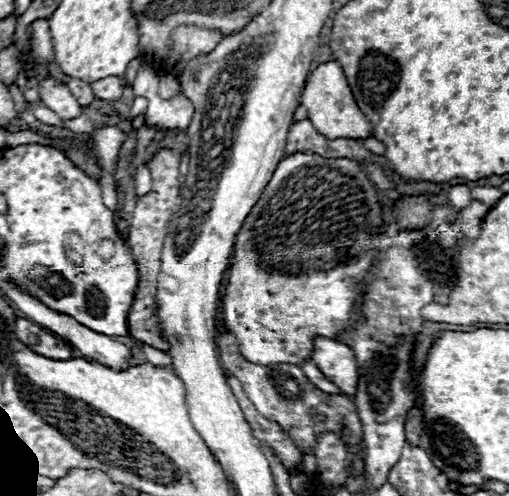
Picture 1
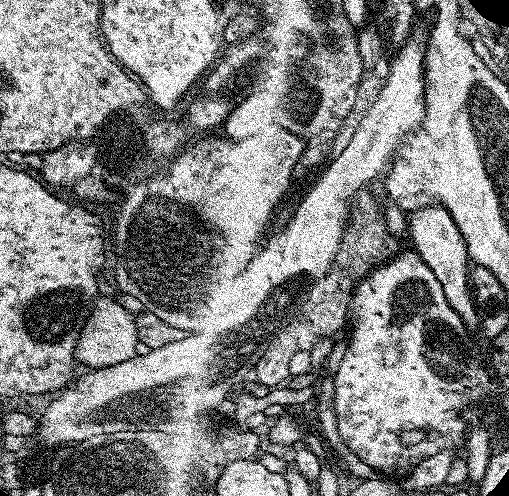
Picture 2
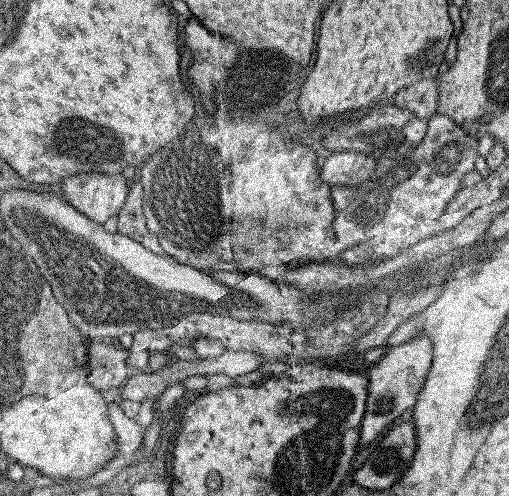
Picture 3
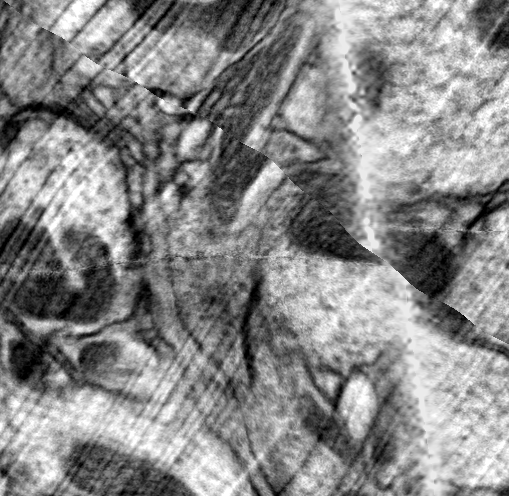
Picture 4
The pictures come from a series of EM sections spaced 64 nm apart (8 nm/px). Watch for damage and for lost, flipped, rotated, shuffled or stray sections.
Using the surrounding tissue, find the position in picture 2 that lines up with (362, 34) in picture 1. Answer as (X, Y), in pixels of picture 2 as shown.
(34, 358)

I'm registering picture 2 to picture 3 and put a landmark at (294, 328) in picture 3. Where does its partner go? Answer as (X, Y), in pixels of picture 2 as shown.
(319, 270)

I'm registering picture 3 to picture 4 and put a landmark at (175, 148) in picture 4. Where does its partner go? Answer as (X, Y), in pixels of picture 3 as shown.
(158, 351)

